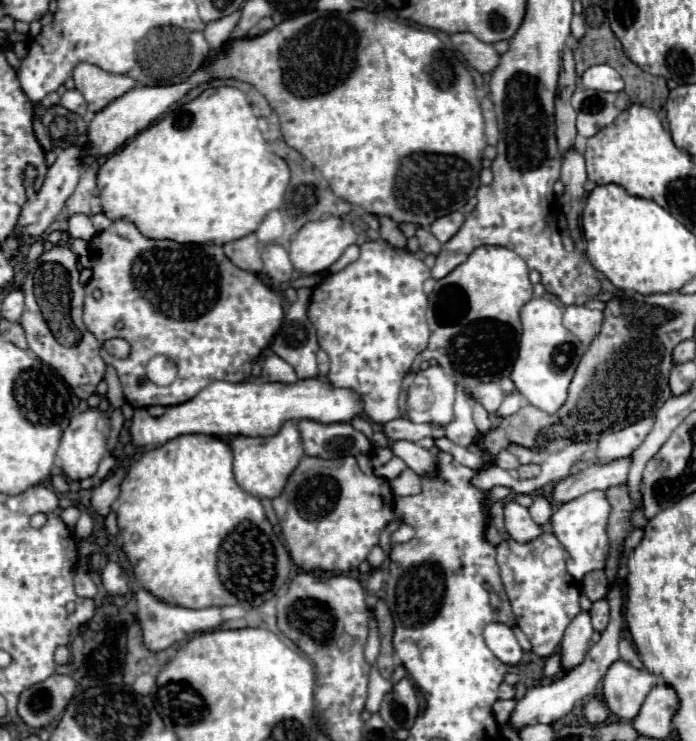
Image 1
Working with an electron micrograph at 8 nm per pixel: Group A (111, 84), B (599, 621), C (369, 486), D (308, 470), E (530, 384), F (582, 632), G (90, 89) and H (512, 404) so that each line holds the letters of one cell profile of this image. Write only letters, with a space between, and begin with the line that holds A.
A G
B
C D
E
F
H

